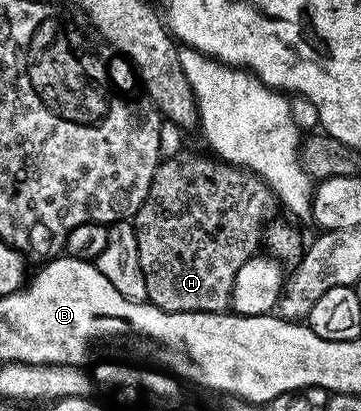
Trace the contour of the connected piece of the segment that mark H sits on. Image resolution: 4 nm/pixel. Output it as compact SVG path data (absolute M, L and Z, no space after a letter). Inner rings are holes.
M188 151L165 157L151 179L147 199L143 199L135 214L139 267L147 283L148 304L168 313L226 312L233 299L235 275L258 252L259 234L274 220L273 208L279 205L267 182L245 181L246 174L238 166L212 160ZM252 189L253 201L245 202L245 193Z

